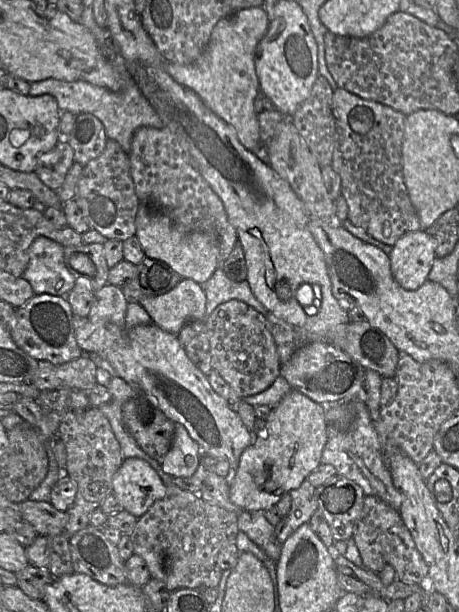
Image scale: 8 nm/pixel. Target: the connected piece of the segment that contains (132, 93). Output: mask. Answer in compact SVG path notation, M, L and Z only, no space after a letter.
M94 27L94 38L102 56L122 78L122 89L120 91L114 92L84 81L66 82L47 79L31 83L29 95L50 95L54 97L61 112L68 111L74 115L92 114L104 125L107 138L116 141L128 154L133 135L137 130L144 127L161 129L165 125L129 75L124 58L112 39L110 31L107 28Z

